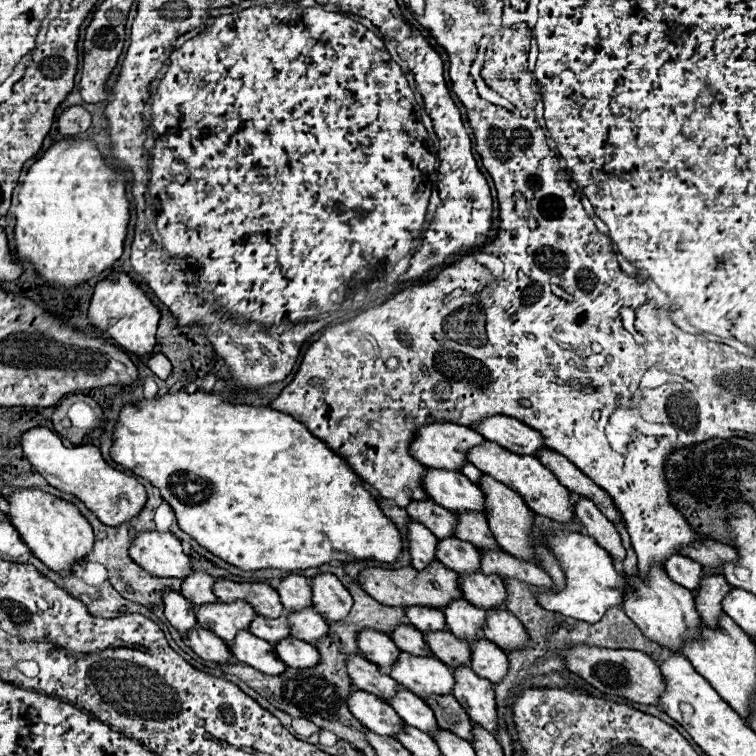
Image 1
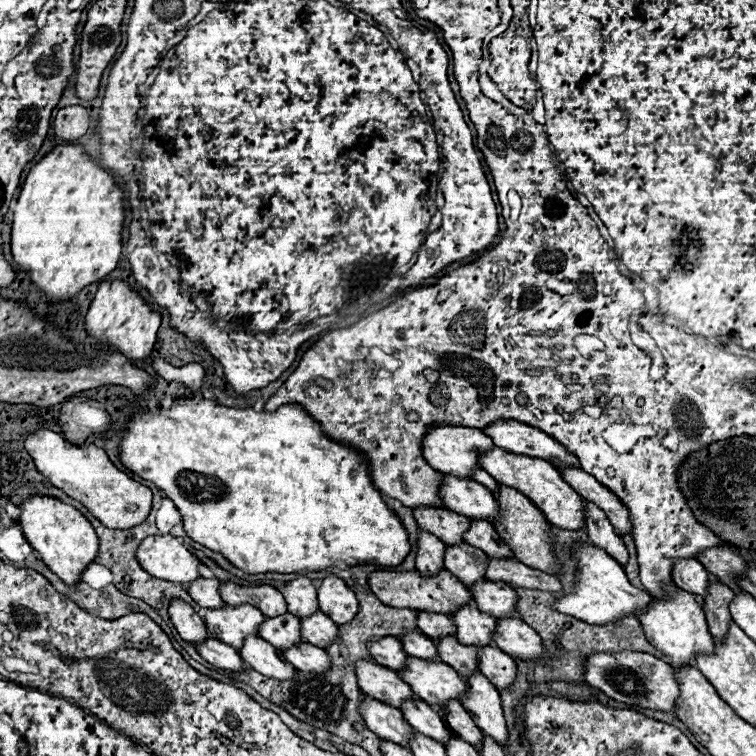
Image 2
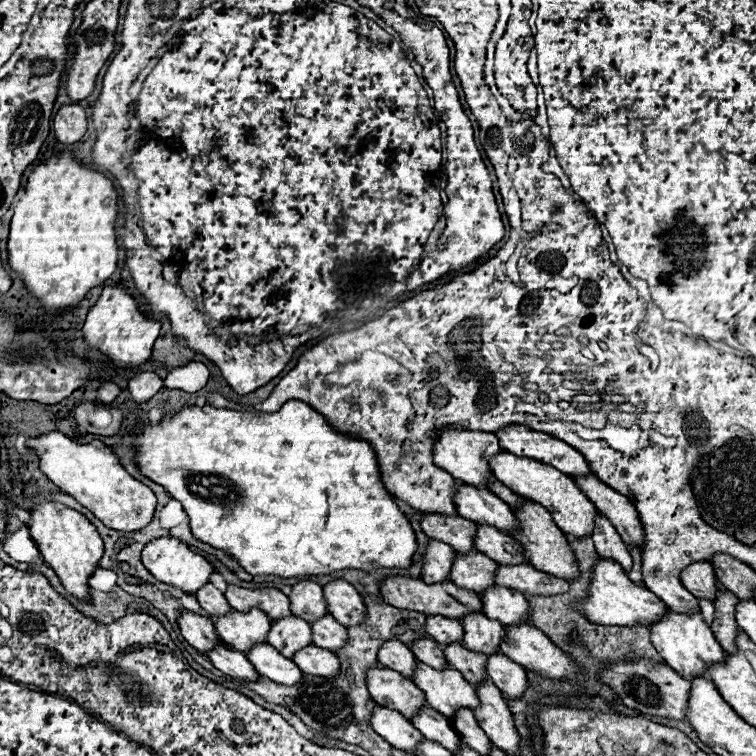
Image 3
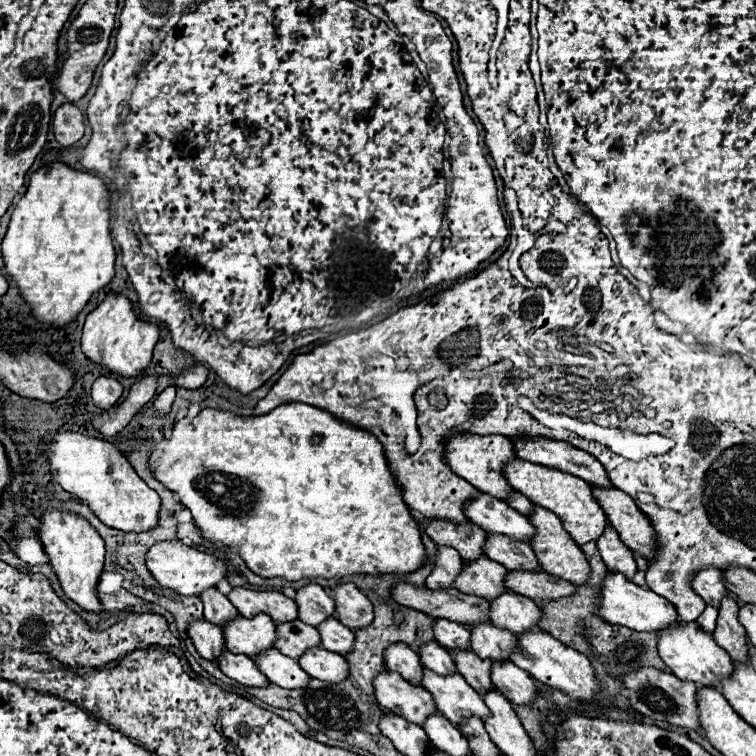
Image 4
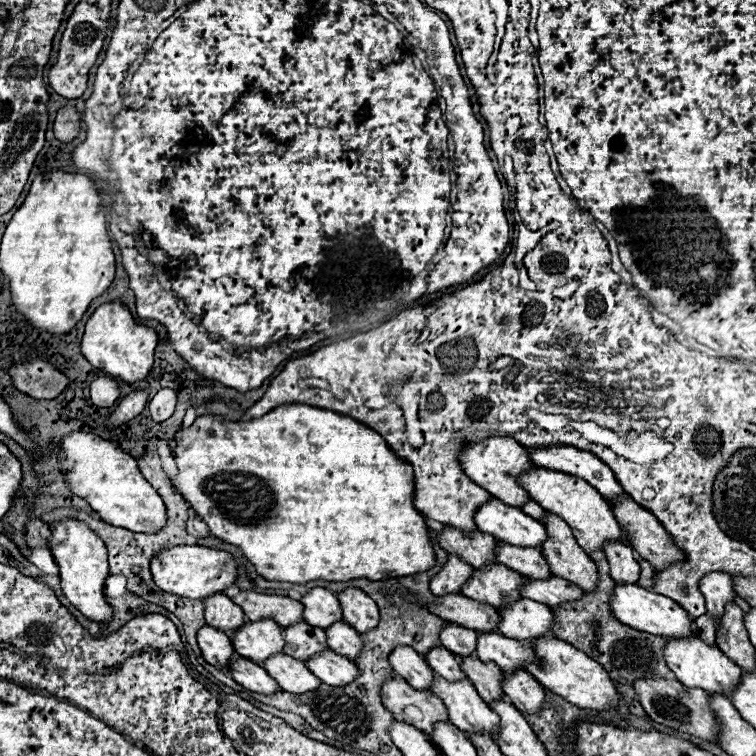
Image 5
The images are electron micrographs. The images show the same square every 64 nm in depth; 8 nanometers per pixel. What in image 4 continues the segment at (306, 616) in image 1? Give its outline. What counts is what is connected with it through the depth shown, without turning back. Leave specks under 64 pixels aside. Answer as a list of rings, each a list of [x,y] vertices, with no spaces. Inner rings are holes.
[[[328,618],[316,626],[320,632],[320,646],[330,652],[346,654],[352,650],[352,636],[354,632],[340,624],[336,618]]]

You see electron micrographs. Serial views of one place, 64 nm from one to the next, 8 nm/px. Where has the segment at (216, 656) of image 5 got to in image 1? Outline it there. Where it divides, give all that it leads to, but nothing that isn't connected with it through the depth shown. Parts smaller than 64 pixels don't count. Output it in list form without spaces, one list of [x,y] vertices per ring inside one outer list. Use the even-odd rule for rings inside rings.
[[[174,590],[162,592],[162,602],[164,602],[164,616],[166,620],[180,632],[188,632],[190,628],[196,628],[196,616],[194,616],[194,606]]]

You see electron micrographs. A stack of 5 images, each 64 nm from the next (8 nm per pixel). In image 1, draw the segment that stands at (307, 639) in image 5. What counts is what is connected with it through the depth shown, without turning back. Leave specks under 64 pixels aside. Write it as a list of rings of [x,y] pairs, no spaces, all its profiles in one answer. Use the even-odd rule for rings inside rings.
[[[256,616],[250,624],[250,632],[262,640],[268,640],[268,642],[278,642],[278,640],[290,638],[290,628],[286,622],[286,616],[280,616],[276,620]]]

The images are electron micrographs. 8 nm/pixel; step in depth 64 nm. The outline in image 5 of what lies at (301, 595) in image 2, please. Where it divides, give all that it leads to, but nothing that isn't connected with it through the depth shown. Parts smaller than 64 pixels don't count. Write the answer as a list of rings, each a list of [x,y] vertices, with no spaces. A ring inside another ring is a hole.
[[[312,588],[302,596],[304,622],[316,628],[328,628],[330,624],[342,620],[338,598],[326,588]]]

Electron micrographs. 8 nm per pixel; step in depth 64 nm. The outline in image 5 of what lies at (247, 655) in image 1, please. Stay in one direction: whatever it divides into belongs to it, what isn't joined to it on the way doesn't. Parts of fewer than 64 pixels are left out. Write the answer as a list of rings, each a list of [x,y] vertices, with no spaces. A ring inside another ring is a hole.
[[[274,654],[264,660],[262,668],[274,676],[278,686],[286,692],[304,694],[320,686],[320,680],[300,660],[290,660],[286,654]]]

